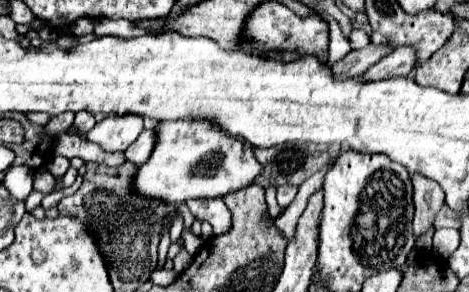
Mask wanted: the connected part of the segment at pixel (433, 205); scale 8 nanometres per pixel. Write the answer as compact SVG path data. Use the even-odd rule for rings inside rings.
M413 174L411 182L413 182L413 202L415 202L413 230L415 230L415 236L419 238L425 230L431 228L435 214L445 202L445 196L437 182L425 180L421 174Z

